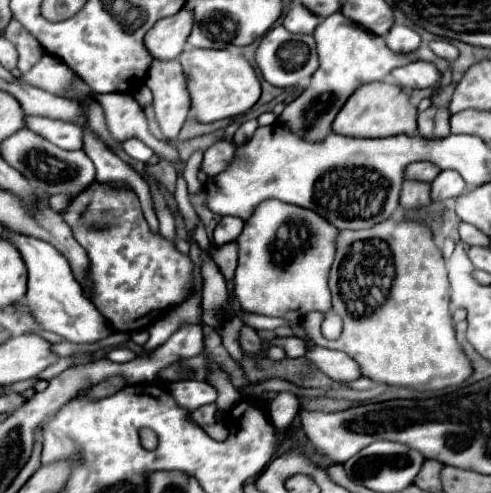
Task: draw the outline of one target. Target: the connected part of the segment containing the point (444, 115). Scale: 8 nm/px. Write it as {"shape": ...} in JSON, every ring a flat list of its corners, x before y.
{"shape":[[431,106,419,114,419,134,427,138,443,138,449,136,449,108]]}

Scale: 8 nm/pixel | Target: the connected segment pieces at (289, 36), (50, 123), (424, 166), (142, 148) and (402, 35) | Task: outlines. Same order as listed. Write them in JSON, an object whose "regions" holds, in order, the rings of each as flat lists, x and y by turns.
{"regions":[[[275,26,271,28,259,42,257,52,255,52,255,62,263,74,263,78,279,88,293,88,293,86,303,86,307,80,313,76,313,72,319,66,317,50,315,50,315,40,311,34,293,34,285,26]],[[25,116,25,126,63,150,81,150,83,148,85,130,73,122,53,120,53,118,45,118,45,116]],[[413,162,407,166,405,176,407,178,419,178,423,182,433,182,439,172,441,172,441,168,435,166,433,162]],[[125,140,123,142,123,150,131,156,131,158,135,158,135,160,139,160,139,162,143,162,143,164,147,164,147,152,153,152,149,146,145,146,141,140]],[[393,26,389,30,389,34,385,34,383,38,385,38,387,46,393,52,403,52,403,54,417,50,419,42,421,42,419,34,413,28,409,28,409,26]]]}

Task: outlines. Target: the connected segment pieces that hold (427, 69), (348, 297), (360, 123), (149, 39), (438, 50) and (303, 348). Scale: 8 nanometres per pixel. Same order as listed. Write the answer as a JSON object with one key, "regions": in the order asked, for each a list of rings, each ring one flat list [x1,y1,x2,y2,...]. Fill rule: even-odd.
{"regions":[[[411,62,391,72,395,82,403,88,437,88,441,72,431,62]],[[387,220,369,230,341,230,335,240,335,262,329,272,329,290,333,294,333,308,343,318,343,334,331,342,321,336,323,316,309,312,301,326,307,330,307,338,317,346,341,350,359,362,363,376,375,382,415,388,415,390,441,390,445,386,457,386,473,372,469,358,461,352,453,320,449,312,449,280,441,250,433,242,431,228,423,222,395,222]],[[369,82,365,86,359,86,337,118,331,124,333,132,345,134,345,136,355,136,355,138,387,138,387,136,397,136,397,134,415,134,417,132,417,108,411,104,409,96,395,84,389,82]],[[183,8,181,12,157,22,153,30,149,30,149,34,145,36,145,46,153,58,173,60,185,50,191,28,193,12]],[[431,40,429,48,435,56,447,60,447,62,455,62,459,56,459,50,449,42,449,40]],[[275,338,273,342,285,342,285,350,289,350,287,356,295,358,295,356,305,356,305,352,309,350,309,342,303,338]]]}

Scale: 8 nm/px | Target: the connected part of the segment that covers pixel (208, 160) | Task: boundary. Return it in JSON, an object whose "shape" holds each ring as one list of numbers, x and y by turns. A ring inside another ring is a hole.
{"shape":[[217,142,213,144,207,152,205,152,205,158,203,158,203,164,201,164,201,170,205,170,207,176,215,176,223,170,229,168,233,156,235,156,235,150,237,150,237,144,235,142]]}

